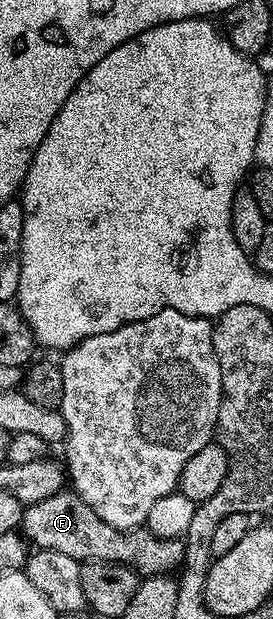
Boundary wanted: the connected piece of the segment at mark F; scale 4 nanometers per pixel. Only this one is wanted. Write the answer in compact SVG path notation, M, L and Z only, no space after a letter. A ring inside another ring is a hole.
M60 491L33 503L22 510L21 533L35 549L52 549L69 555L69 559L80 563L108 561L118 565L128 565L140 578L170 574L184 564L183 541L180 538L161 539L154 537L148 529L114 529L105 523L73 491ZM176 568L176 569L175 569ZM175 569L175 570L171 570Z

